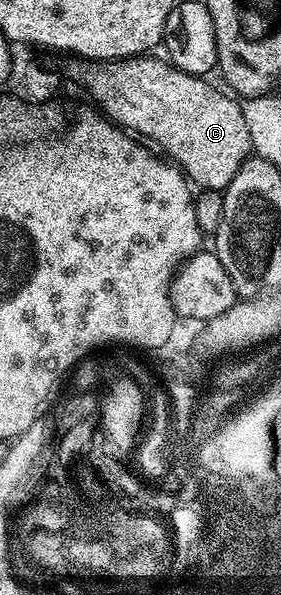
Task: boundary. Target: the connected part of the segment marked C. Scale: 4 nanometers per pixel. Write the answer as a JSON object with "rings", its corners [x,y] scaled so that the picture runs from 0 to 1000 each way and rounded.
{"rings":[[[530,89],[459,99],[260,96],[242,101],[246,126],[420,213],[562,240],[544,244],[658,289],[676,309],[797,323],[893,254],[858,173],[783,145],[754,146],[740,131],[669,126],[584,97],[544,96]]]}

